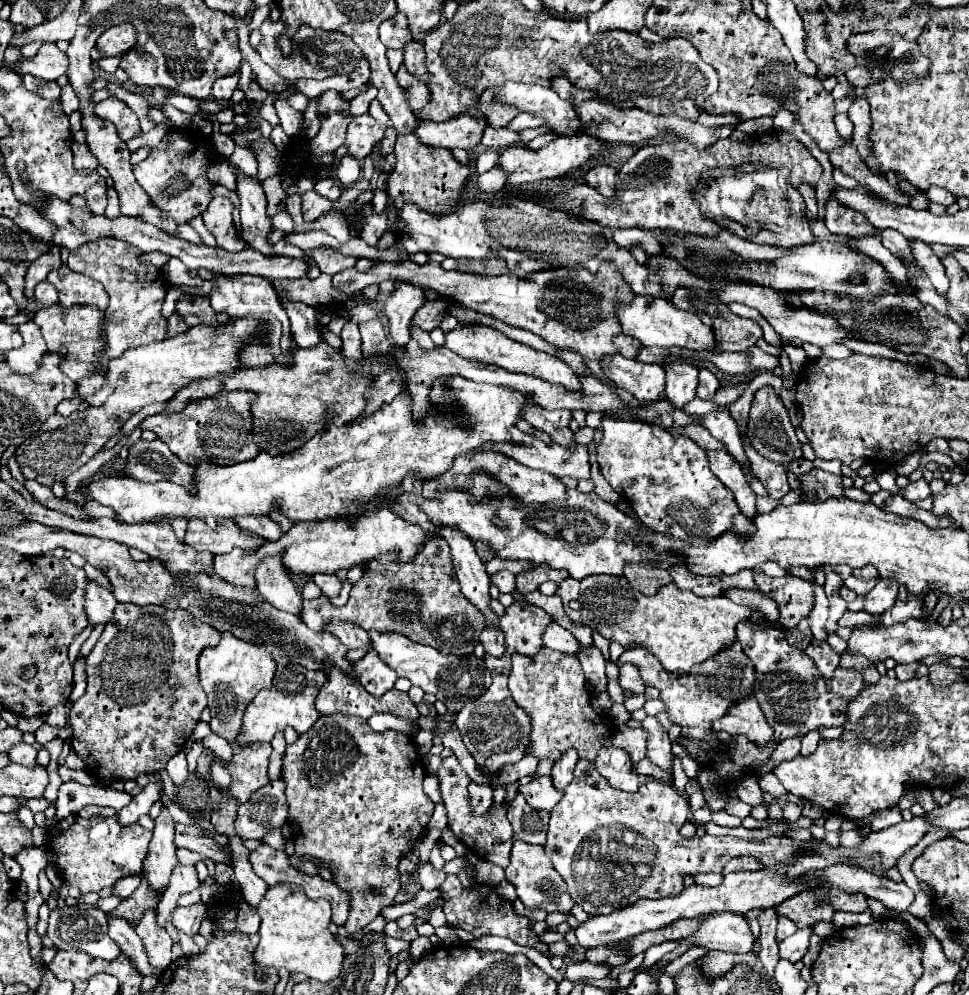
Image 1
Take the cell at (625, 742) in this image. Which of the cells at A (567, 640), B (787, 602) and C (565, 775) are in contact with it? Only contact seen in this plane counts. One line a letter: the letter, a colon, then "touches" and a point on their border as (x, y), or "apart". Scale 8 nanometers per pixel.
A: apart
B: apart
C: apart

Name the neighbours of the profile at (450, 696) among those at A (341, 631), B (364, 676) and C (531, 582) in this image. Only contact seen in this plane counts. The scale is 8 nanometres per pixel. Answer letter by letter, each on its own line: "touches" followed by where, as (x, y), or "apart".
A: touches (370, 640)
B: touches (385, 663)
C: apart

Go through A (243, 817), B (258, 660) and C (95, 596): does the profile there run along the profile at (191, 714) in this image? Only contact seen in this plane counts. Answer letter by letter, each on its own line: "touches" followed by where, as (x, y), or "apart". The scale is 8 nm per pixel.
A: apart
B: touches (197, 669)
C: touches (112, 614)

